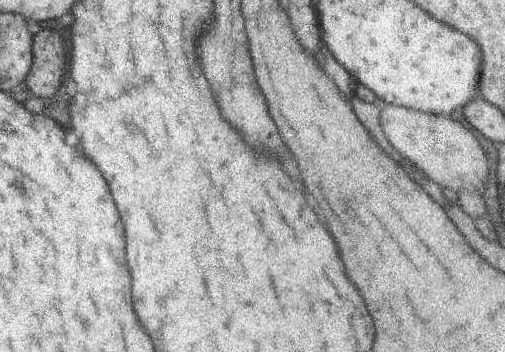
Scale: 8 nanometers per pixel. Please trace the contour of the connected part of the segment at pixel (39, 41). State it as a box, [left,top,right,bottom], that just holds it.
[25,29,65,100]

